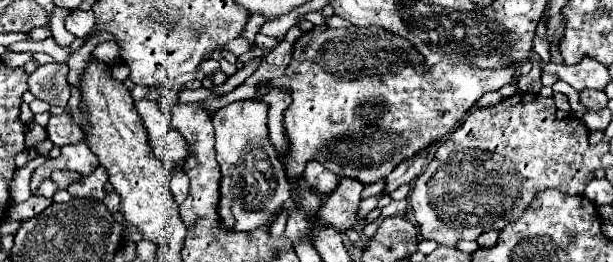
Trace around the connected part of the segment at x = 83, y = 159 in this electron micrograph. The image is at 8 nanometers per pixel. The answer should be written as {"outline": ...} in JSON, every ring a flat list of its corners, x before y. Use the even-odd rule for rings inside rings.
{"outline":[[81,140,79,144,73,144,73,146,63,146,61,154,57,158,47,160,41,168,37,168,33,172,33,176,31,176,31,192,35,194,41,180,49,178,49,174,53,170,73,170,73,172,79,172,79,174,87,176,97,166,99,166,97,154,91,152,91,148,87,146,87,140]]}

